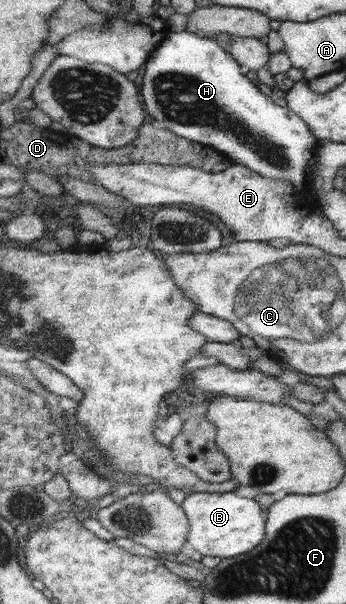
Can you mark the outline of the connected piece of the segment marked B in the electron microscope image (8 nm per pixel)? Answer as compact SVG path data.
M197 492L188 494L181 505L190 520L188 542L202 555L233 558L239 554L250 553L265 538L265 514L255 497L236 496L232 492Z

